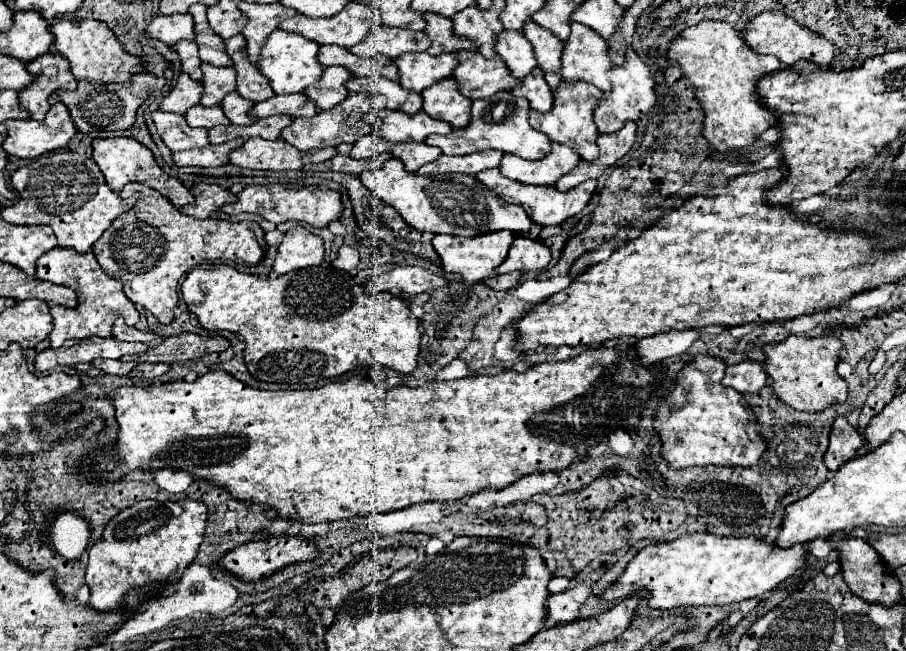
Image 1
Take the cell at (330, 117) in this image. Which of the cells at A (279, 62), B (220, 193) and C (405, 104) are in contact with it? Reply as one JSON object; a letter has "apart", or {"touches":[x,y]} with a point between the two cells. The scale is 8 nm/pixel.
{"A":"apart","B":"apart","C":{"touches":[360,92]}}

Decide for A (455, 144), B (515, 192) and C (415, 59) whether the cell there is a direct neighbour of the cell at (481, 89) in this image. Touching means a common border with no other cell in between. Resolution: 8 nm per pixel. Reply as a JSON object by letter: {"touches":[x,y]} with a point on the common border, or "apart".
{"A":{"touches":[492,96]},"B":"apart","C":{"touches":[457,64]}}

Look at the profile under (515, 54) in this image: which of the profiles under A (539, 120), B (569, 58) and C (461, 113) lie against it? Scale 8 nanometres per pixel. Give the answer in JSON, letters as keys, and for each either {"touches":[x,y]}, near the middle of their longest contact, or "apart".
{"A":"apart","B":"apart","C":"apart"}

